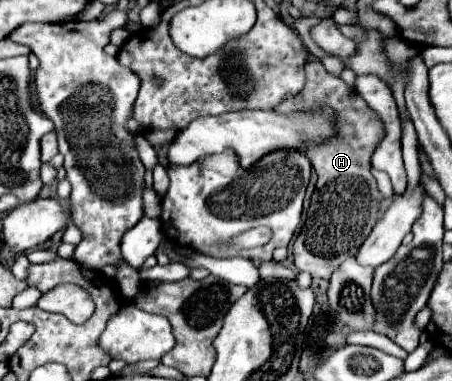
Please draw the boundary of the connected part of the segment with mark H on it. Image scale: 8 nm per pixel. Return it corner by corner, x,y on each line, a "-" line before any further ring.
306,61
304,89
294,97
284,99
276,109
290,113
296,109
316,109
322,105
330,105
336,111
340,137
324,145
310,145
306,149
306,157
318,173
318,183
316,191
312,193
306,223
296,237
292,251
298,271
328,279
332,269
338,269
340,263
358,253
360,245
376,225
382,195
376,187
376,179
372,177
370,157
384,137
384,123
352,87
348,87
340,77
330,75
320,61

